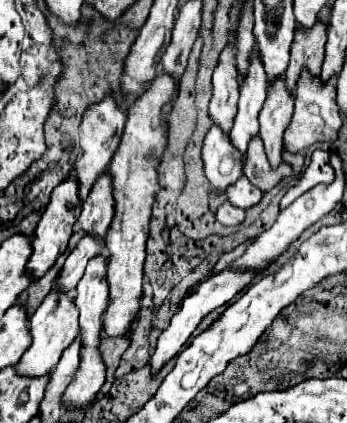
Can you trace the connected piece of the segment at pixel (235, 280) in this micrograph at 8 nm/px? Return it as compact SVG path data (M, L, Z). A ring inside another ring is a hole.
M221 271L221 273L211 275L211 277L209 277L207 281L203 281L195 291L191 291L191 293L187 295L187 299L181 303L179 311L171 317L169 327L159 335L155 353L151 355L151 363L149 363L149 365L151 365L151 373L157 375L157 373L161 371L161 367L163 367L169 359L177 357L177 355L183 351L185 343L191 339L191 333L197 329L197 325L201 323L203 317L207 317L213 309L217 309L217 307L227 305L229 301L233 301L233 297L235 297L237 293L241 293L255 277L257 277L257 275L233 275L231 271Z

